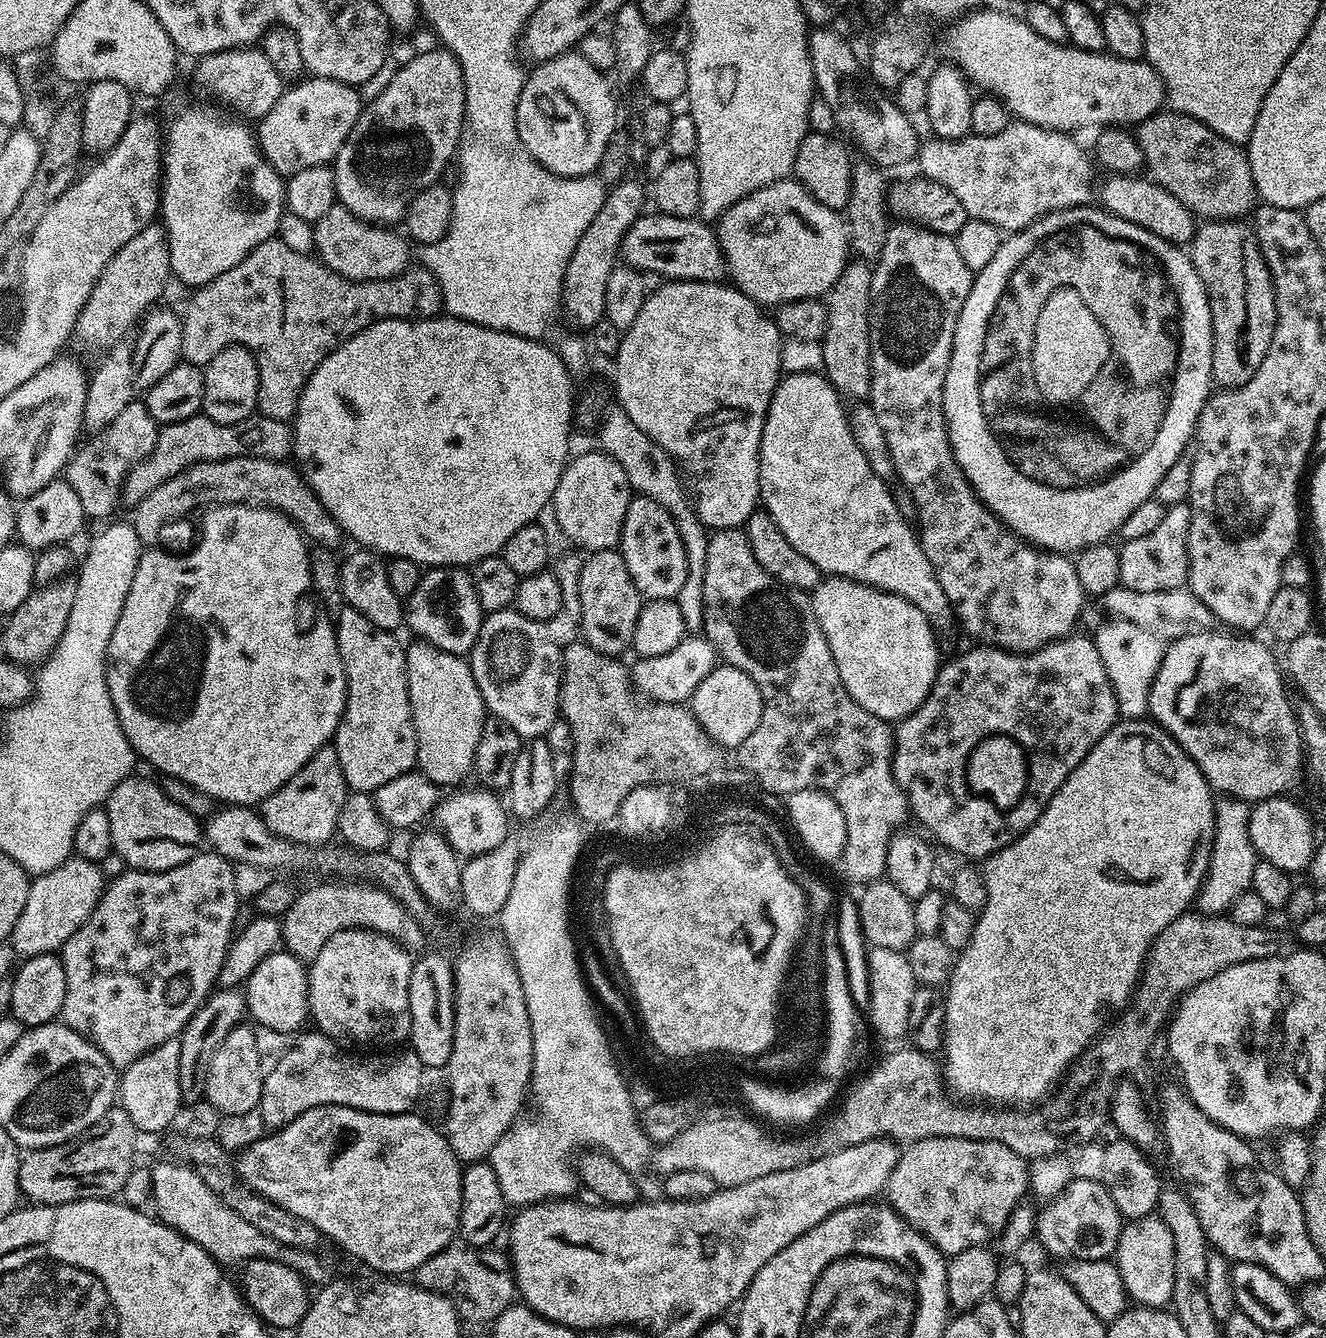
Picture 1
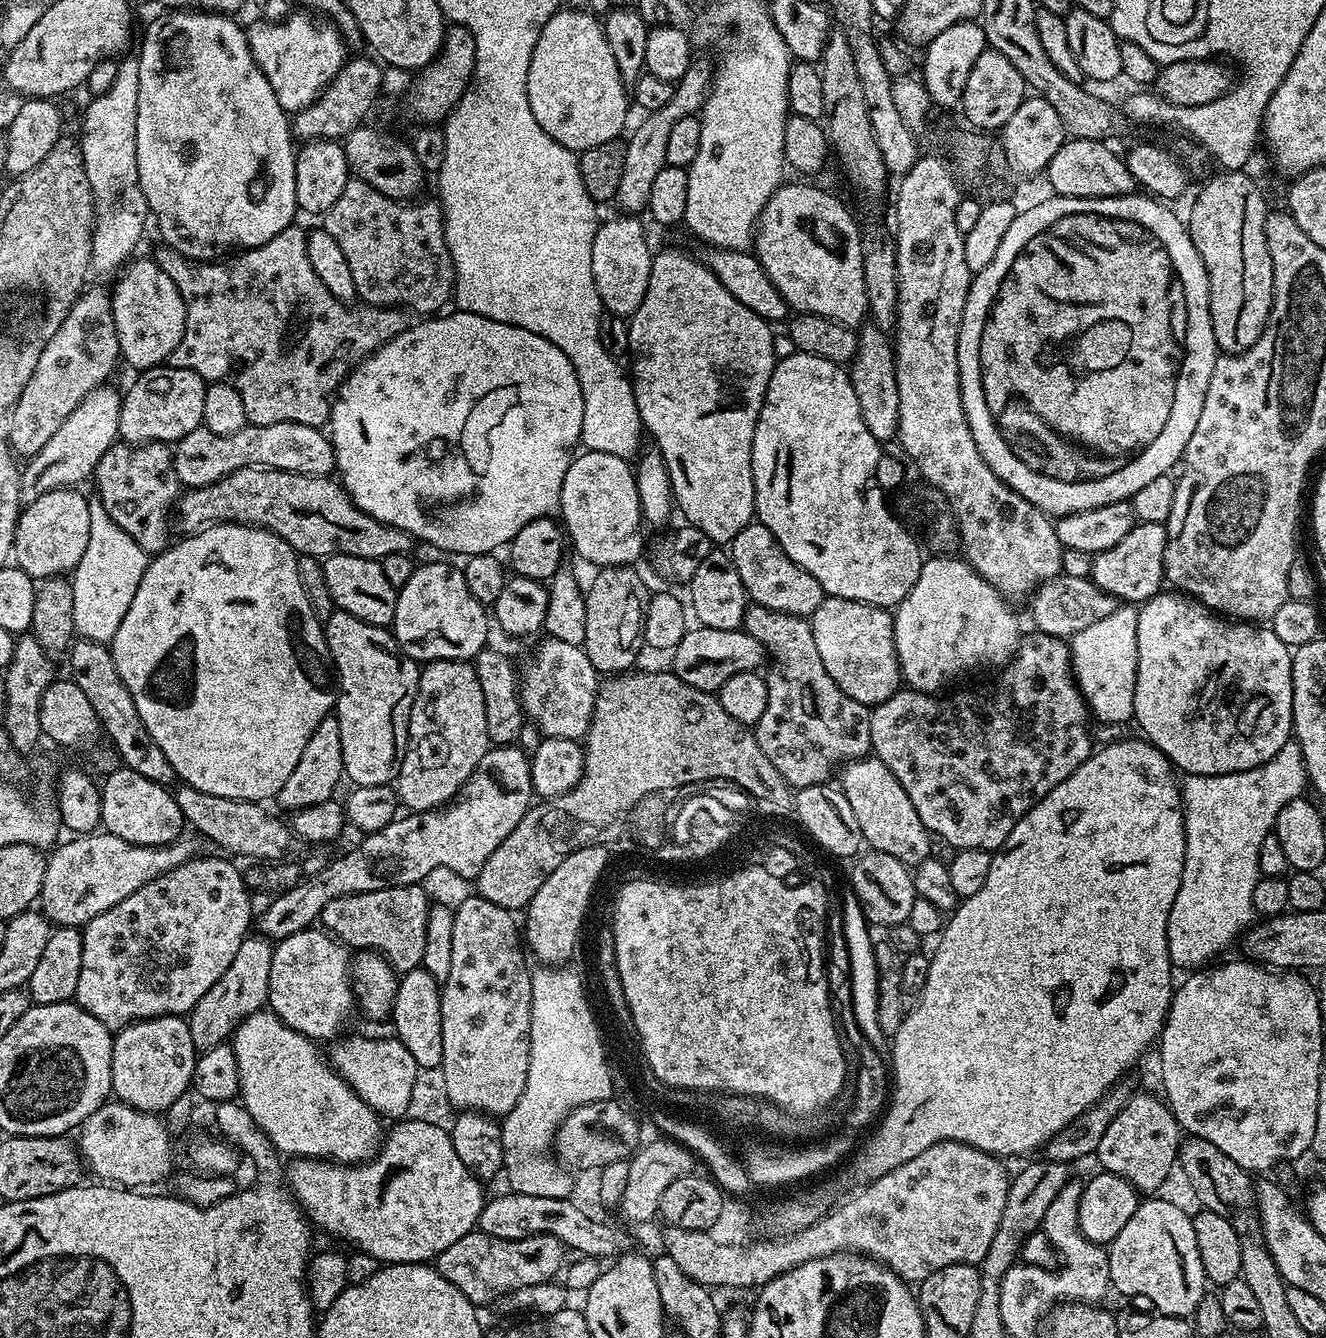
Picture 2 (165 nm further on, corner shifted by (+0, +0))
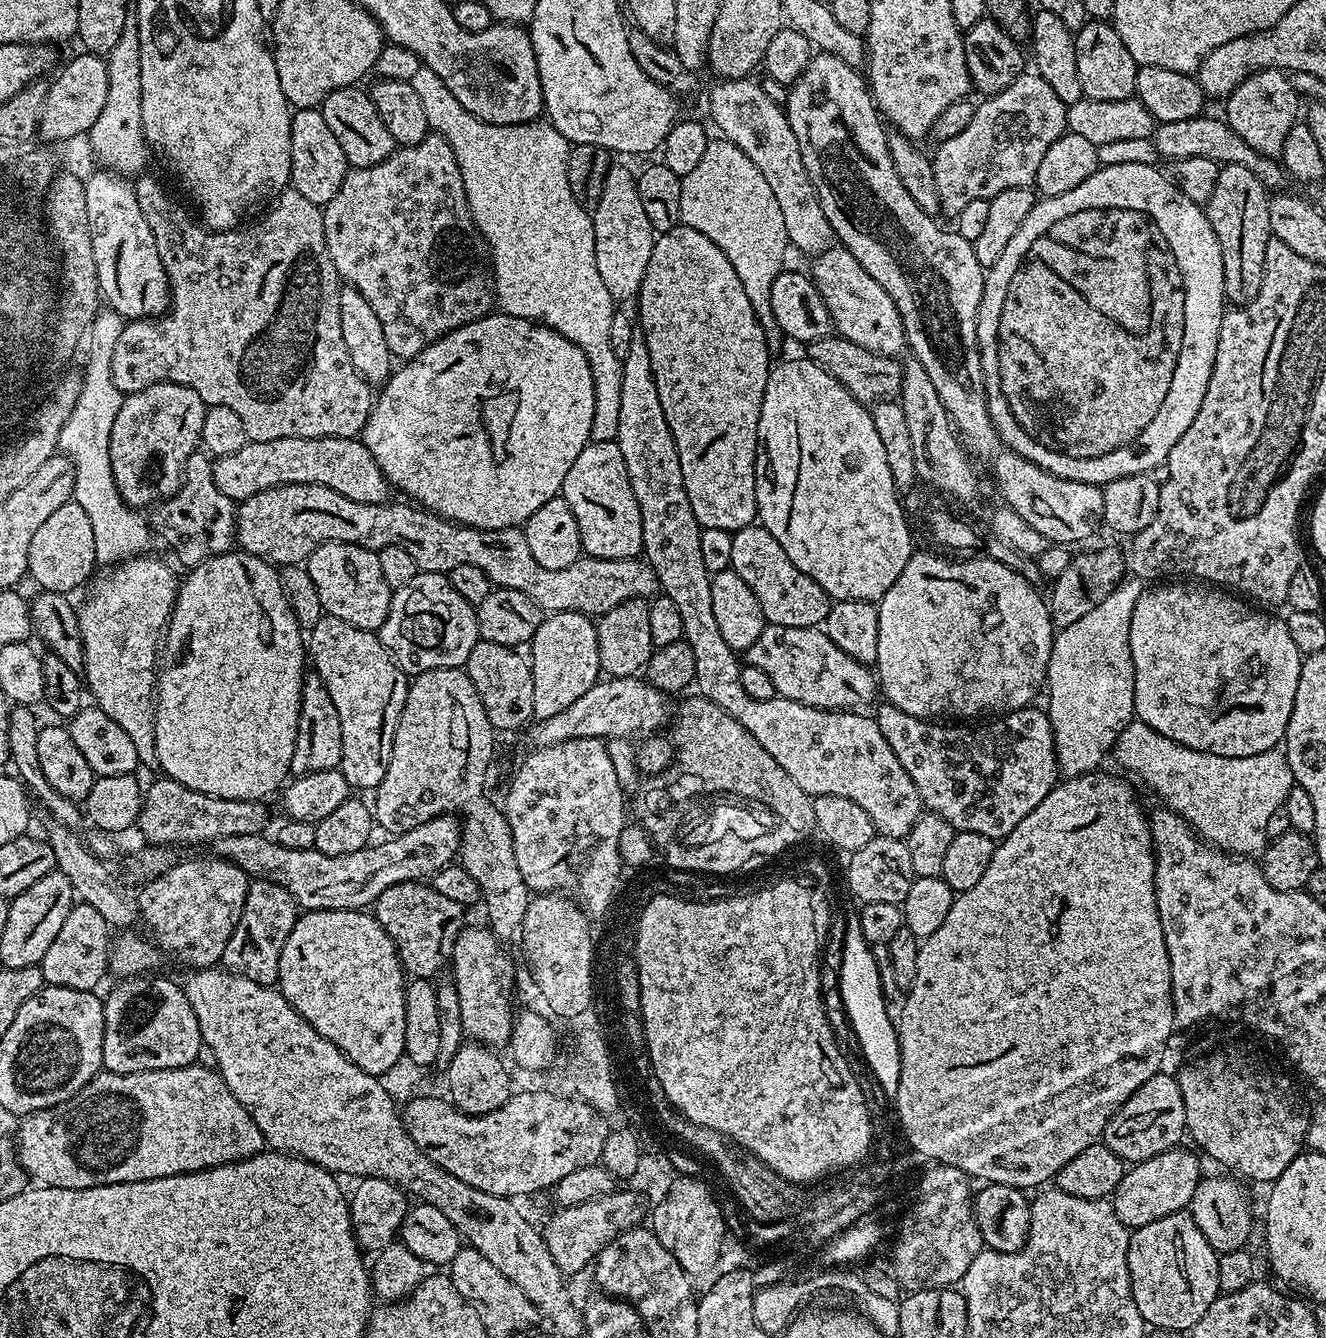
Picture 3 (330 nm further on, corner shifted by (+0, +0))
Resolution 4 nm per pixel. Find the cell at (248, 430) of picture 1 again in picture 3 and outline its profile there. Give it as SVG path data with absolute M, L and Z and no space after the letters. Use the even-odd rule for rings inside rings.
M274 438L270 442L249 442L238 450L238 454L226 454L212 460L214 486L226 494L233 502L239 502L258 494L262 490L277 488L283 484L317 484L330 490L338 490L346 498L354 502L370 502L383 504L389 499L390 485L382 470L366 450L360 438Z

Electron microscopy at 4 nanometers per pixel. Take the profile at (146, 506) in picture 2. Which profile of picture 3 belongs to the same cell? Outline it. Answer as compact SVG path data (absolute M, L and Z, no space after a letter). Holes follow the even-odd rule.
M197 450L194 454L190 454L190 458L186 462L184 478L181 480L177 492L151 509L150 528L159 539L161 536L172 547L173 554L182 563L188 564L187 566L195 566L204 560L209 560L212 556L233 551L236 538L236 510L237 505L230 498L226 498L226 494L222 494L222 490L218 490L218 486L214 486L212 460L208 453Z

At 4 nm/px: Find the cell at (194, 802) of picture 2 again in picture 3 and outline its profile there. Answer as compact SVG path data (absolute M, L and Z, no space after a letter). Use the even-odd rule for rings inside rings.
M153 554L135 556L123 564L115 565L109 576L104 576L96 584L96 589L88 596L84 605L79 605L80 633L84 643L84 667L82 678L87 691L94 699L95 707L101 708L134 742L143 767L156 768L156 673L158 671L158 653L162 648L162 637L172 616L172 607L176 601L178 576L164 560Z

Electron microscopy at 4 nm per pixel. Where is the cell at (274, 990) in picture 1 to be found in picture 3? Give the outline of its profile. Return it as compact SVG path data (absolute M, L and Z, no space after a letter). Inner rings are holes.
M318 910L297 915L294 930L282 946L280 959L280 993L294 1006L294 1010L322 1038L334 1042L354 1066L366 1074L381 1077L401 1063L406 1040L406 1002L404 986L406 973L400 963L396 944L382 930L375 915L368 910Z

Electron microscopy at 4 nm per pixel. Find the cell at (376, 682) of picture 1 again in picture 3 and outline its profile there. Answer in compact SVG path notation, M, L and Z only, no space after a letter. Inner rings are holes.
M327 614L321 616L319 622L307 633L306 648L310 653L311 667L320 675L322 682L326 682L326 690L330 690L330 702L334 702L334 707L338 709L338 722L342 722L342 758L339 770L346 778L349 789L374 790L382 782L382 778L386 778L386 766L390 766L392 743L402 706L406 702L409 677L384 649L384 643L376 632L350 626L350 622L342 622L342 618Z

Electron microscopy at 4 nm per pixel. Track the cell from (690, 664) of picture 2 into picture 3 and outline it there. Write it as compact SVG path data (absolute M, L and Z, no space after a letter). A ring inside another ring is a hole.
M768 624L762 630L758 640L746 651L746 663L758 666L758 670L770 674L770 682L774 682L777 696L784 696L799 704L811 708L827 708L829 710L860 710L878 696L878 677L871 667L838 650L828 633L819 627L799 628L798 626L778 626Z

